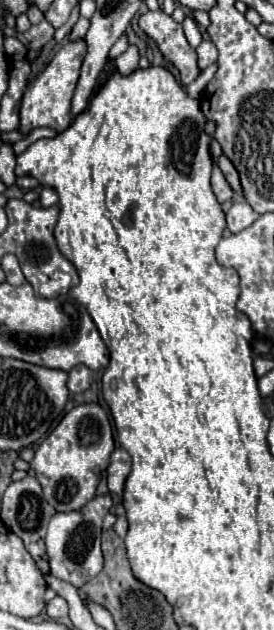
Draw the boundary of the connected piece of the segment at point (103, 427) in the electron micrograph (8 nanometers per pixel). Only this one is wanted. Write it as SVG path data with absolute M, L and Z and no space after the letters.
M82 403L68 411L58 427L38 445L30 465L36 471L46 501L58 513L70 513L94 499L102 473L110 465L110 453L114 453L114 437L106 411L98 403Z

